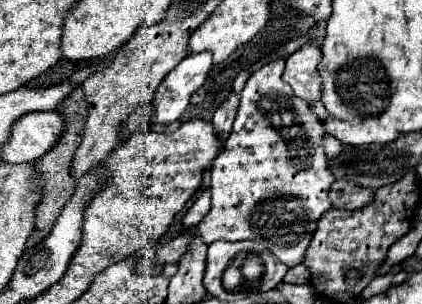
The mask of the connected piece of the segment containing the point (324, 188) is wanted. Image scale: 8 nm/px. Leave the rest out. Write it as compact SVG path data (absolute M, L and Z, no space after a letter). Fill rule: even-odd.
M279 58L249 76L241 92L233 130L211 166L211 210L197 228L187 230L185 236L197 232L207 244L215 240L257 240L273 250L277 260L293 268L301 262L301 256L313 238L317 220L331 208L327 192L333 184L333 176L327 172L329 162L321 148L325 128L321 120L309 112L309 104L297 100L293 90L281 80L283 68L285 60Z

